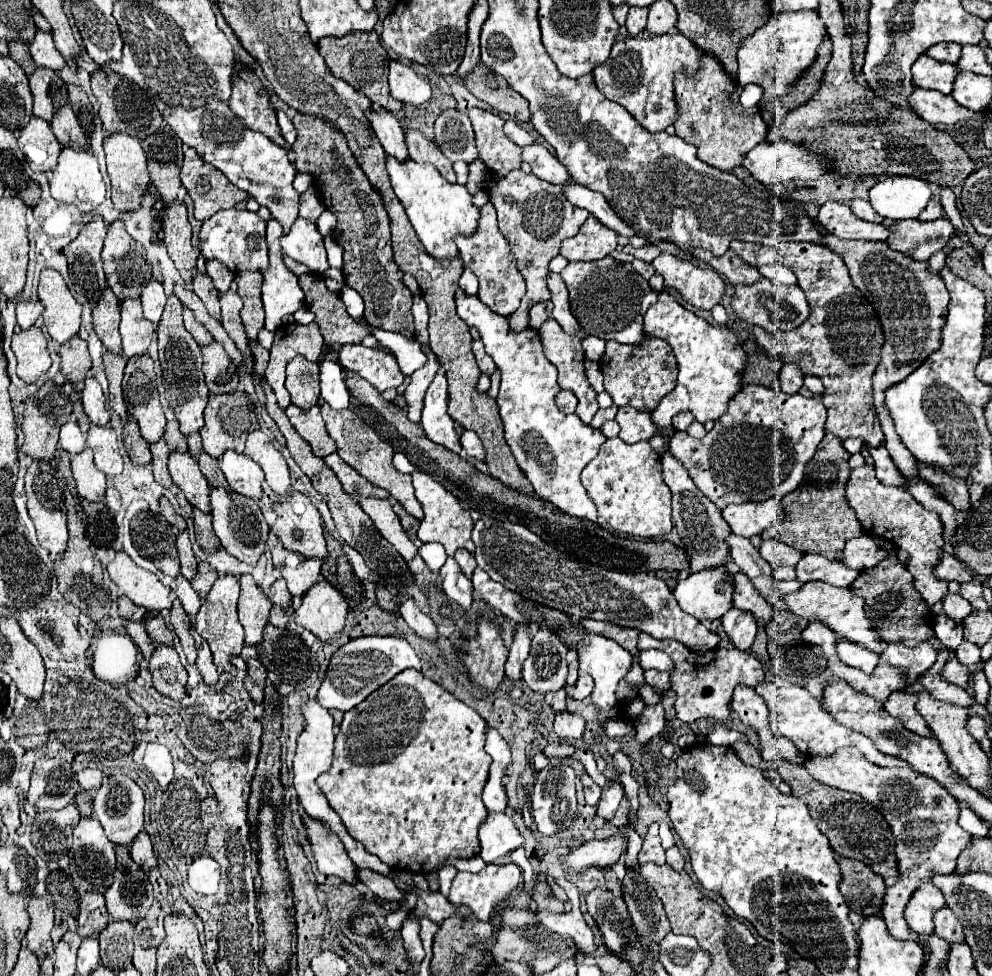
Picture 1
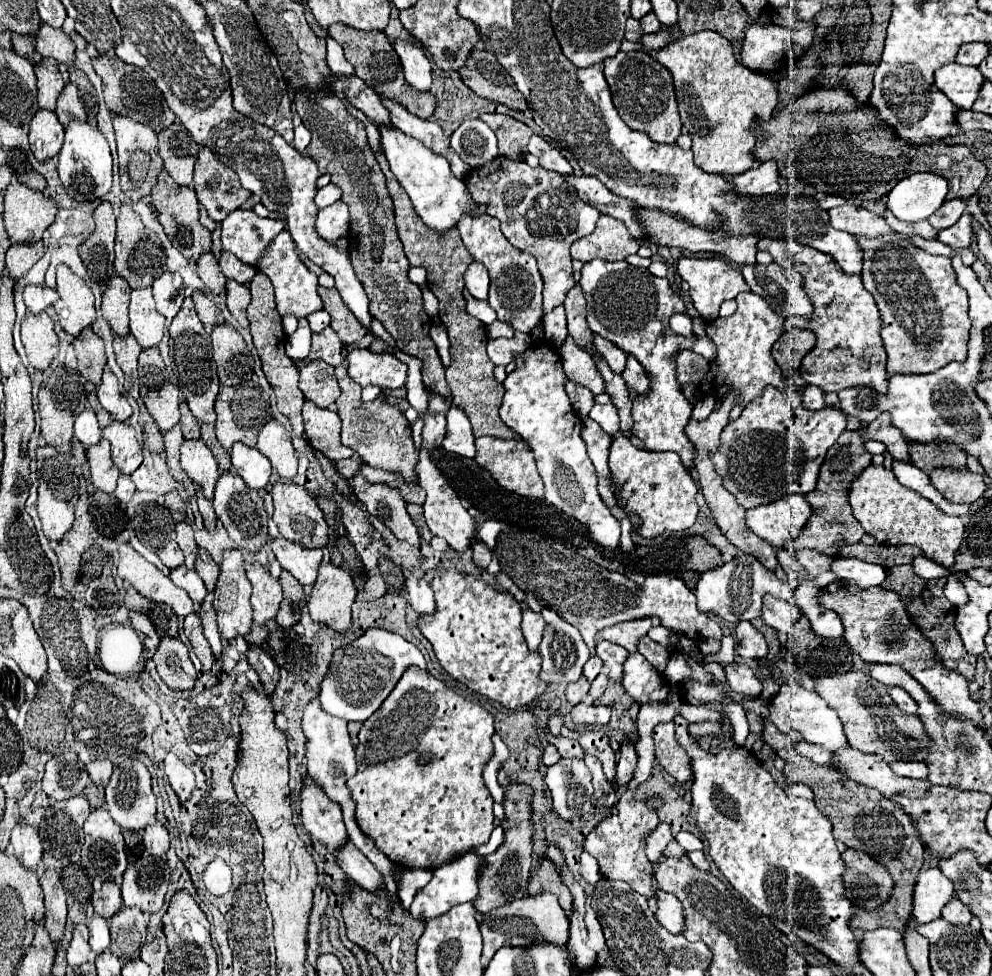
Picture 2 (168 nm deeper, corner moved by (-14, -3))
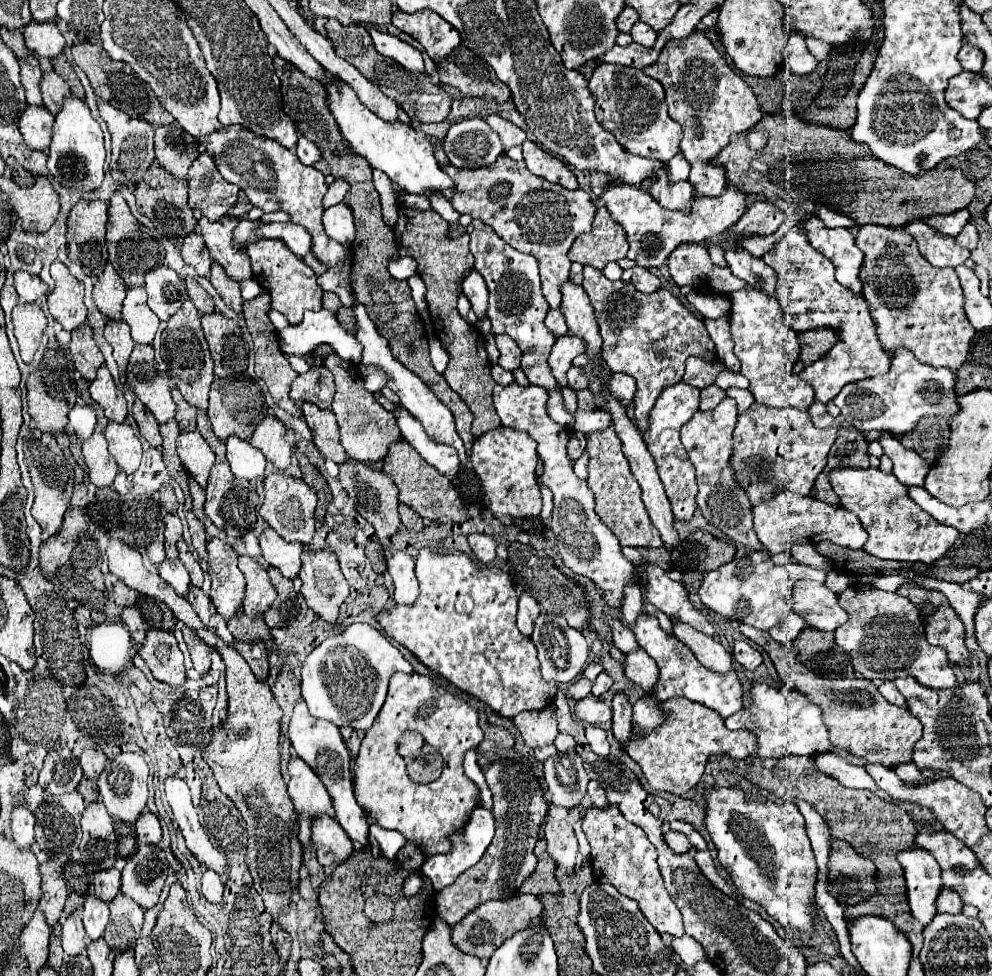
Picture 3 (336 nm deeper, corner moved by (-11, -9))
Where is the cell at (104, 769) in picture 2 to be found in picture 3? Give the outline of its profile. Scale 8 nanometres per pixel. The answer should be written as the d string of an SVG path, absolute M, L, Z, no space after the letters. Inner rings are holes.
M84 749L84 753L80 755L80 767L84 771L84 777L88 779L96 779L96 775L100 775L106 767L106 755L100 749Z

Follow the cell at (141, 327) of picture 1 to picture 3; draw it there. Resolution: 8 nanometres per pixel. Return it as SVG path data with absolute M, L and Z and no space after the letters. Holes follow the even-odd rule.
M132 287L126 291L122 319L132 329L132 339L136 343L152 343L160 321L152 315L152 309L146 305L144 287Z

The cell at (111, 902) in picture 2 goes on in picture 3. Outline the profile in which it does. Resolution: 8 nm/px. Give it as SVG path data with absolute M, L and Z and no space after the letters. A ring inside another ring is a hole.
M112 867L108 871L94 873L94 887L96 887L96 897L112 901L120 893L120 871Z

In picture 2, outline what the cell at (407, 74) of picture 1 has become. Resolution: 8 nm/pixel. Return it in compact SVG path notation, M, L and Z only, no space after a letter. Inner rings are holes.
M399 39L393 43L393 47L401 59L405 81L417 91L429 91L431 89L431 63L425 51L419 45L399 41Z

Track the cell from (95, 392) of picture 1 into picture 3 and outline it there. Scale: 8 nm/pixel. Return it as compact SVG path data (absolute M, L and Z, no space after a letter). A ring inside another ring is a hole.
M106 365L98 369L96 379L90 383L90 395L92 399L104 407L106 417L110 421L124 421L126 419L126 399L124 393L114 385L114 379Z

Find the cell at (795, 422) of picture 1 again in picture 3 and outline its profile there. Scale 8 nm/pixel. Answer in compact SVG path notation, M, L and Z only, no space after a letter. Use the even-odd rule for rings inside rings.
M752 403L750 409L738 417L730 465L734 467L736 479L748 493L752 505L764 503L784 489L798 495L810 495L816 477L826 467L826 457L834 441L836 427L816 429L808 417L808 411Z

